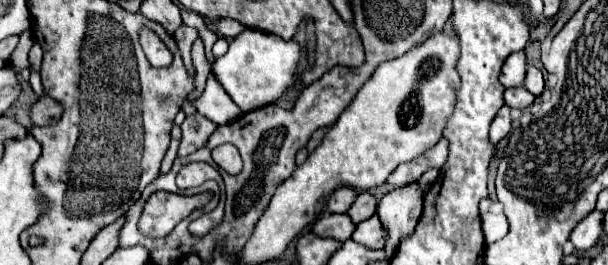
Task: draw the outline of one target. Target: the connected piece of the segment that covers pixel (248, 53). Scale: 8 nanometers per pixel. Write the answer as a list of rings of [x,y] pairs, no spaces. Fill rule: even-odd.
[[[245,28],[237,38],[233,38],[227,54],[215,60],[213,74],[223,84],[233,102],[243,112],[251,112],[255,108],[273,104],[295,84],[297,64],[299,44],[295,40],[283,40],[275,34]]]

